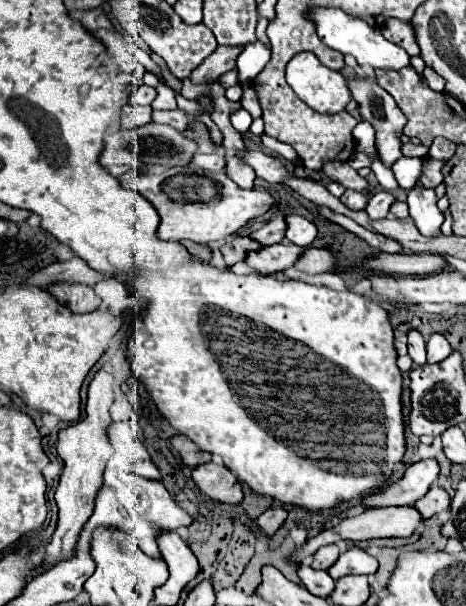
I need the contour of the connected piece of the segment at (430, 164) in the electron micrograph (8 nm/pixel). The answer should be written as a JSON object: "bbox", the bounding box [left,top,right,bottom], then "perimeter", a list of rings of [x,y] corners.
{"bbox":[420,157,446,187],"perimeter":[[[424,157],[424,165],[422,165],[422,173],[420,173],[420,183],[424,187],[436,187],[444,181],[444,175],[442,175],[442,167],[446,165],[446,161],[438,161],[438,159],[432,159],[432,157]]]}

